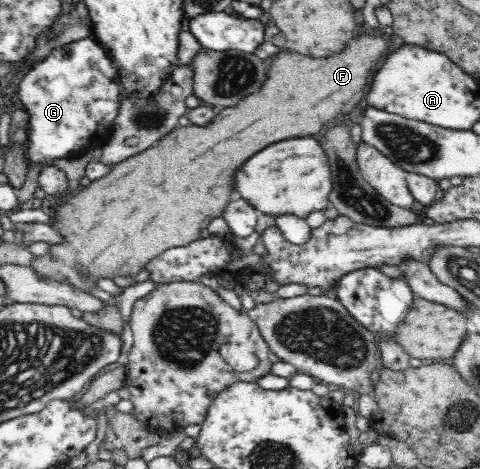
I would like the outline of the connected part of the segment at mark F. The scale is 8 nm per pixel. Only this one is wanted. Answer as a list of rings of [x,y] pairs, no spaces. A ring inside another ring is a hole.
[[[383,31],[380,35],[366,32],[359,34],[349,43],[345,43],[339,53],[325,58],[314,58],[290,49],[281,49],[273,56],[267,70],[267,79],[255,95],[245,95],[237,105],[216,110],[213,119],[204,126],[179,125],[161,139],[159,145],[115,164],[111,175],[93,180],[91,185],[74,197],[66,198],[65,205],[61,205],[53,217],[56,223],[54,228],[64,235],[64,242],[51,245],[47,255],[35,256],[30,264],[32,269],[42,277],[90,290],[100,278],[134,276],[164,251],[186,246],[199,239],[201,229],[207,228],[217,217],[223,217],[227,205],[236,196],[235,173],[243,169],[251,155],[271,143],[277,143],[279,139],[291,139],[295,135],[315,135],[327,123],[335,121],[337,115],[351,113],[361,103],[375,65],[379,65],[379,61],[394,52],[400,44],[399,40],[393,41]],[[79,265],[87,272],[87,277],[78,273],[75,267]]]

